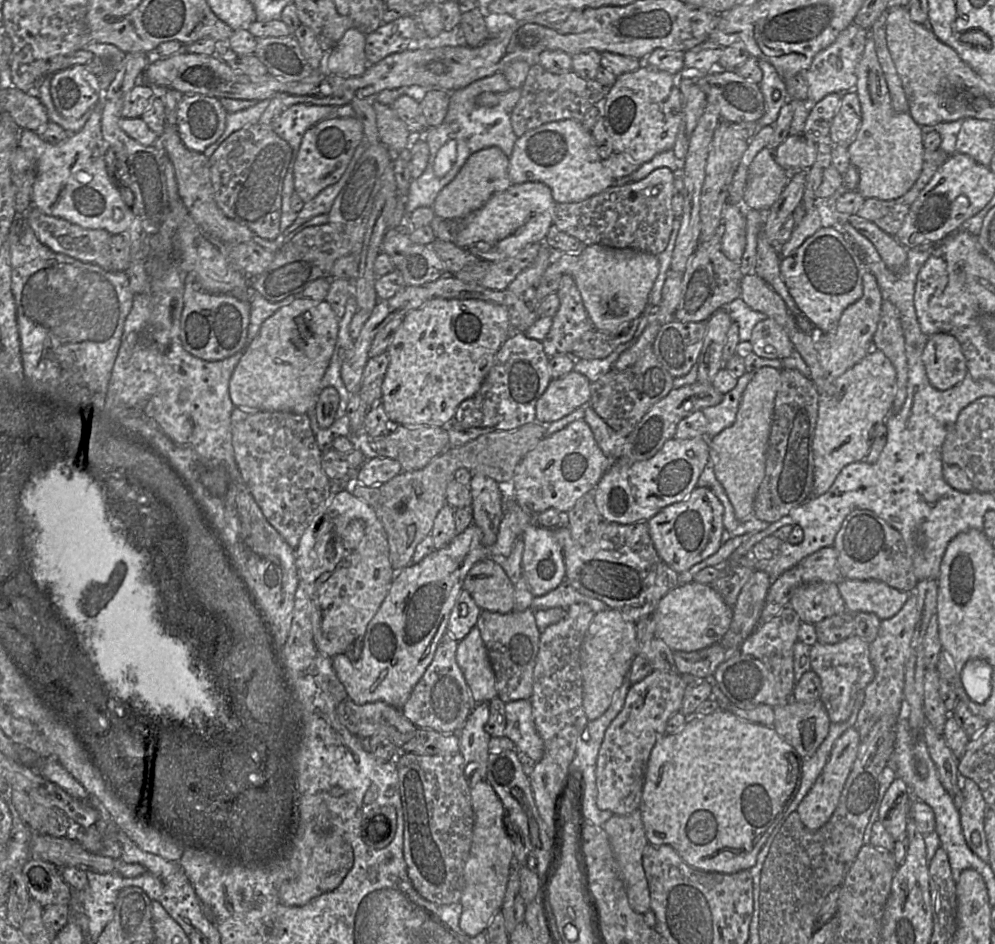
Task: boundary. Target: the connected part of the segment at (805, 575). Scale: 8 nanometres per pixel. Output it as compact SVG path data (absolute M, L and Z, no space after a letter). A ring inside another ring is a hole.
M834 546L822 548L803 558L797 565L803 583L832 582L838 584L842 578Z

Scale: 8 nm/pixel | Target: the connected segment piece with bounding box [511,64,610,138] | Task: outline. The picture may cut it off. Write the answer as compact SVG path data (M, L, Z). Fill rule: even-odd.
M533 64L522 85L521 96L511 113L511 125L517 138L543 124L572 119L580 121L594 105L600 105L608 90L597 80L584 79L574 71L555 74Z

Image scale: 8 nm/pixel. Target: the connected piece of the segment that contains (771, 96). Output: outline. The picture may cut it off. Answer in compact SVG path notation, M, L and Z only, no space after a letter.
M757 60L763 76L759 88L764 97L764 114L756 121L756 133L763 127L775 124L780 109L790 101L786 85L773 65L765 60Z

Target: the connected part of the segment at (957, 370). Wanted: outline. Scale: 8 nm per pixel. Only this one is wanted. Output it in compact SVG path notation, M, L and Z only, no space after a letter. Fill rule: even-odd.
M949 333L929 336L922 361L930 384L940 391L956 386L968 373L961 345Z

